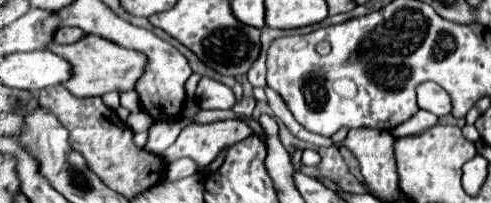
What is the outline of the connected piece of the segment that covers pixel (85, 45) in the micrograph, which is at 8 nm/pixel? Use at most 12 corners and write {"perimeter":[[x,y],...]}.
{"perimeter":[[101,36],[51,44],[79,98],[133,90],[145,54]]}

